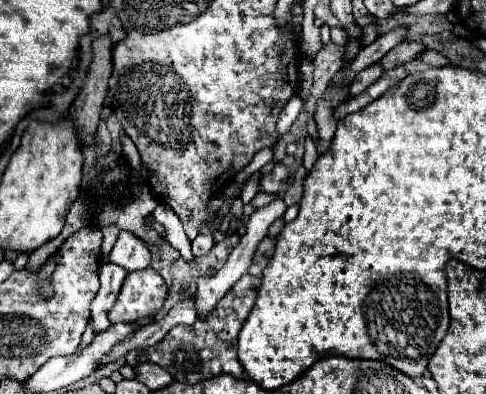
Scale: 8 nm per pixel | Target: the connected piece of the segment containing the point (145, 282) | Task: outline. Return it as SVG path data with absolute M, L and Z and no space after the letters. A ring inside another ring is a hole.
M152 267L132 271L124 279L120 295L108 311L108 319L112 323L132 323L142 317L152 317L162 309L166 295L168 289L158 271Z

